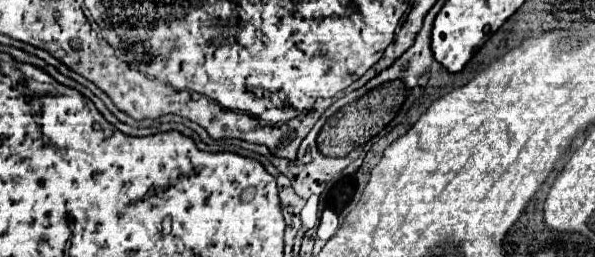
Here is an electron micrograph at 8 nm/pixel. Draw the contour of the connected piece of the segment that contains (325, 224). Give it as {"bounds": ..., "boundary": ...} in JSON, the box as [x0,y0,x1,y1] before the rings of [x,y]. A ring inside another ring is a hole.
{"bounds":[317,209,339,241],"boundary":[[[325,209],[321,213],[321,219],[319,219],[319,227],[317,227],[317,237],[327,241],[339,227],[339,221],[337,221],[337,213],[331,211],[331,209]]]}

